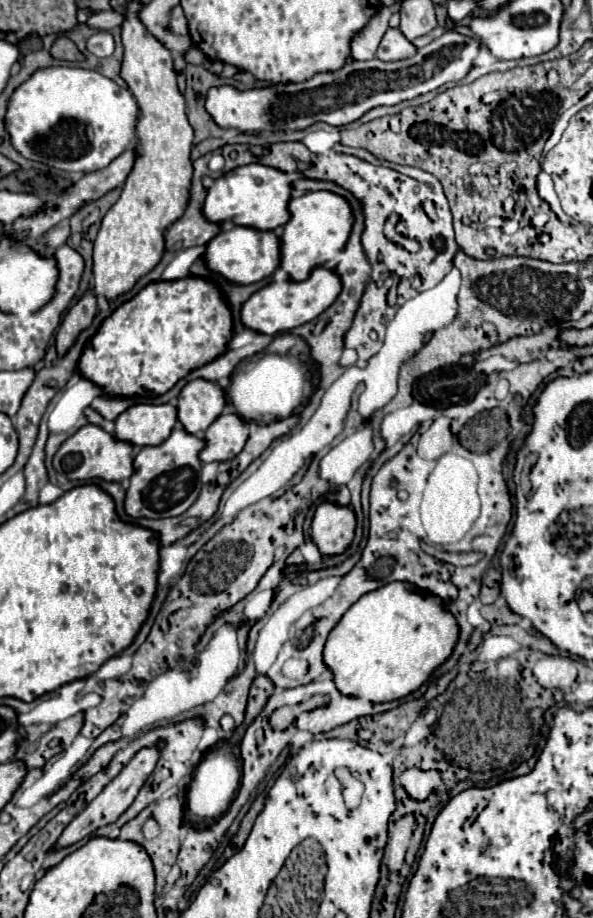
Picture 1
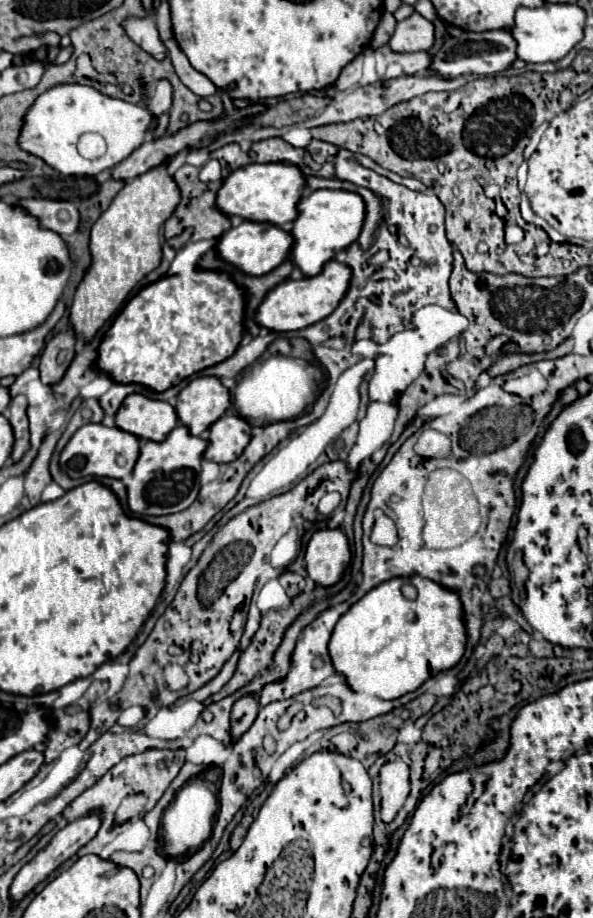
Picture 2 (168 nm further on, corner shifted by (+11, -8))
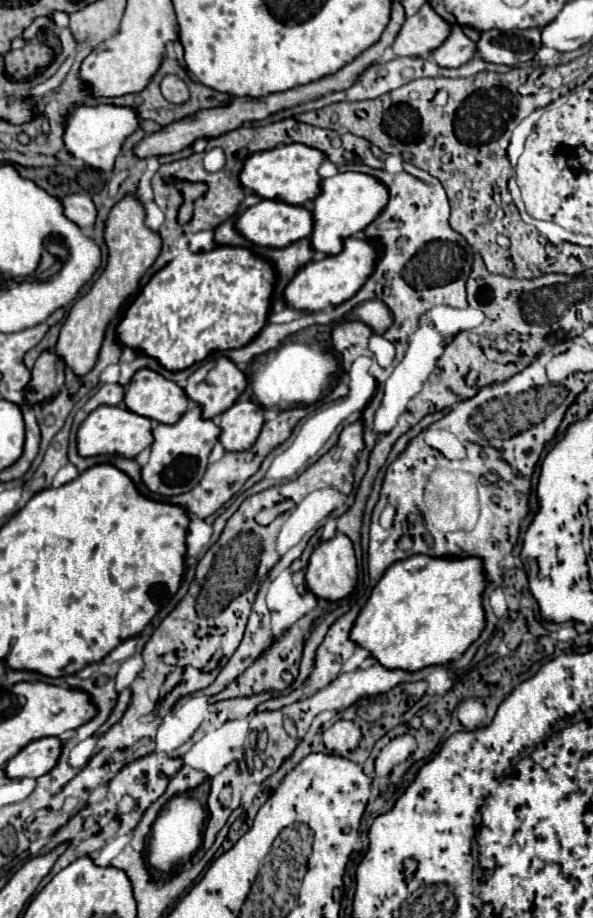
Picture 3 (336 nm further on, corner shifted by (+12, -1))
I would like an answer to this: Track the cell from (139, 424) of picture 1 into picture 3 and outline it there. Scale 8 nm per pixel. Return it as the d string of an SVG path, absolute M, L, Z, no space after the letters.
M141 369L125 389L125 405L135 415L173 425L187 411L189 399L173 381L151 369Z

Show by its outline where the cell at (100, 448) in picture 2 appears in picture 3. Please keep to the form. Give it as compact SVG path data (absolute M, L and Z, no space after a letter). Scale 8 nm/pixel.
M101 405L89 413L89 417L81 423L77 431L77 453L81 457L97 457L97 455L121 455L127 459L137 457L143 449L147 449L153 441L151 421L147 417L139 417L125 407L109 407Z

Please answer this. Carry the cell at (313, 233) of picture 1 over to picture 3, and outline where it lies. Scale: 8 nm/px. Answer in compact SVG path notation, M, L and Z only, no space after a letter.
M337 173L335 177L321 181L321 193L313 201L313 231L311 231L311 247L313 251L325 255L337 255L343 249L343 241L363 231L387 205L387 189L377 179L363 173Z

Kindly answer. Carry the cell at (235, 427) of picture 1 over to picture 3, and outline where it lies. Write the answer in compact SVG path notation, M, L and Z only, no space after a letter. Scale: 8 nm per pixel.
M241 399L233 407L229 407L225 413L221 413L221 435L219 443L225 447L225 451L247 451L263 425L263 407Z

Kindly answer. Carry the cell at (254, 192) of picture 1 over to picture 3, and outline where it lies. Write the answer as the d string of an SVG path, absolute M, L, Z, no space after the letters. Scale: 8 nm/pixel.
M291 143L291 145L279 145L271 151L259 151L253 153L241 173L239 173L239 183L241 187L251 189L257 197L261 199L271 199L271 201L283 201L289 205L305 205L307 201L313 201L319 193L319 165L325 161L325 155L317 149L311 149L301 143Z

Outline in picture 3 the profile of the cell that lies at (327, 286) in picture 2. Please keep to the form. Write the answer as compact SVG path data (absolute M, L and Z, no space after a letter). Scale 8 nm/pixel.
M349 237L343 243L343 251L339 255L325 257L321 261L311 261L305 267L301 267L285 287L283 301L287 303L287 307L299 309L299 311L323 311L327 307L335 307L351 299L361 289L361 285L373 273L377 255L379 255L379 249L371 241Z

